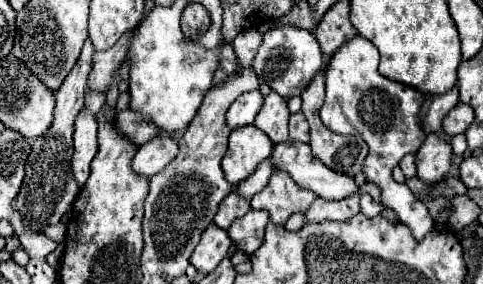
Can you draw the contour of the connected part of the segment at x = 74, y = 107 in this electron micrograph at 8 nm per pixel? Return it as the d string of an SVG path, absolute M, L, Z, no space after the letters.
M86 41L74 69L70 71L70 75L66 77L62 87L54 93L54 97L56 97L54 121L52 121L50 129L34 141L32 153L26 161L26 177L24 177L22 189L20 189L18 199L16 199L16 209L22 213L24 225L32 231L38 231L38 233L42 233L44 227L48 227L48 225L58 225L62 215L70 211L74 199L80 193L80 189L76 187L78 183L74 181L74 175L70 171L72 133L74 133L74 119L84 105L86 75L90 73L92 55L94 55L94 47L90 41Z

